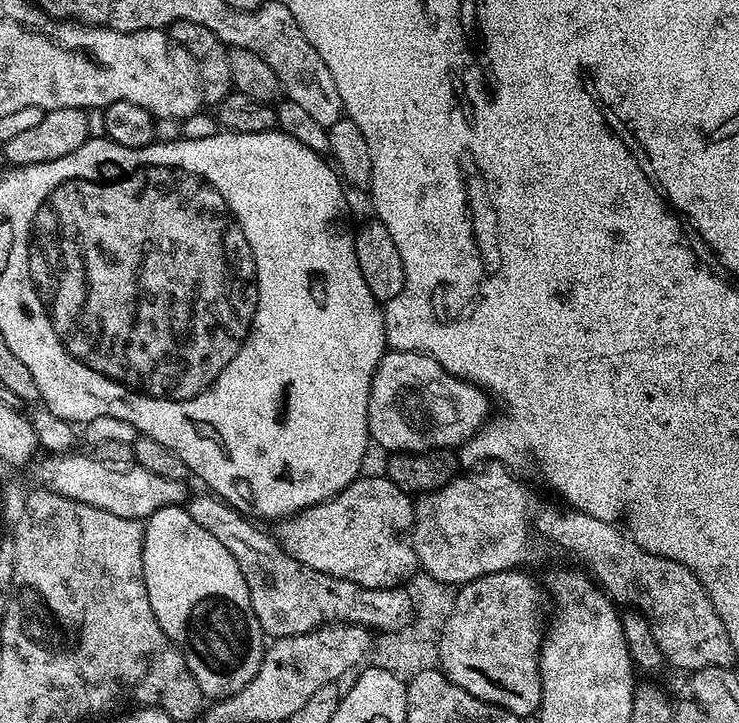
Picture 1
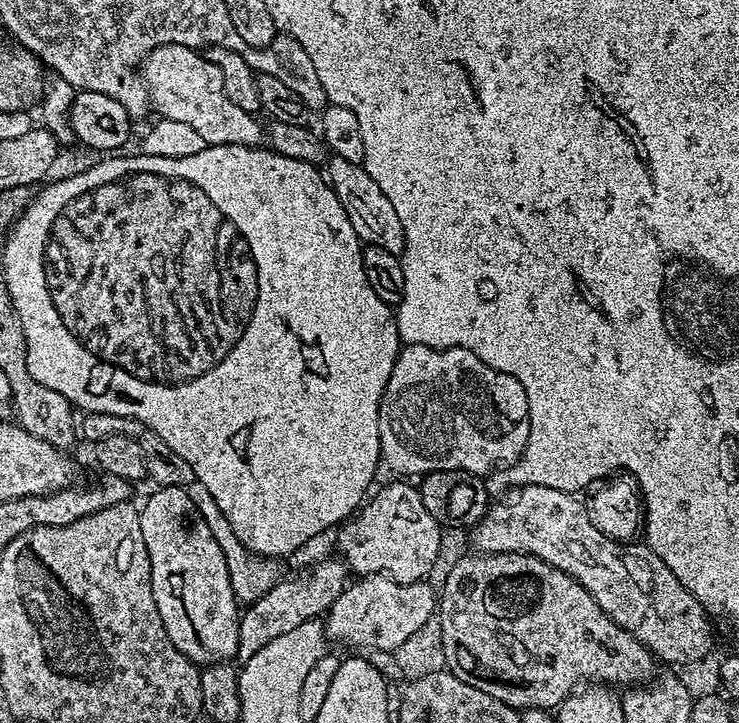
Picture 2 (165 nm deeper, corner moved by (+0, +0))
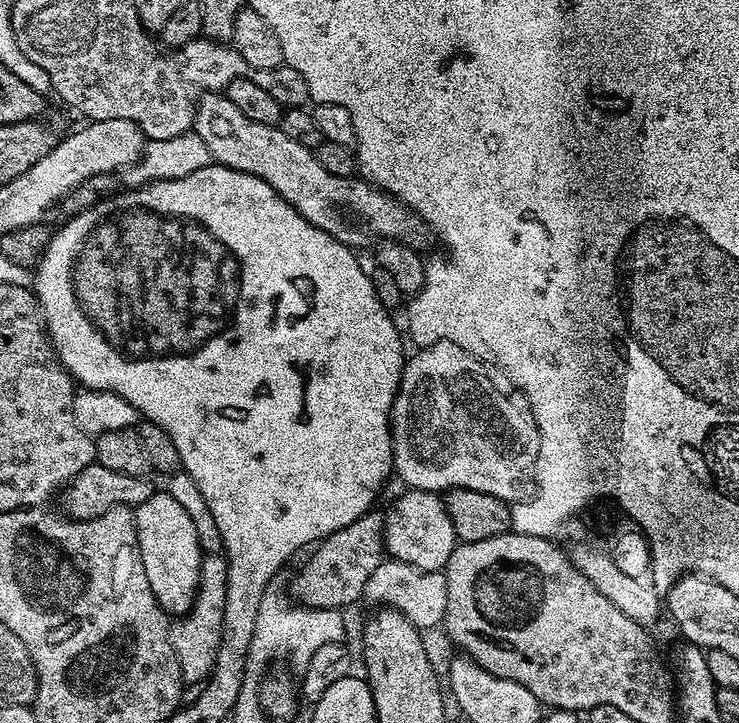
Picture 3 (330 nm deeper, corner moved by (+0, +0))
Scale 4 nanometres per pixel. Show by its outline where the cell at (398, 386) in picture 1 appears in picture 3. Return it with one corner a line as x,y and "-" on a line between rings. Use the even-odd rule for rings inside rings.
439,340
437,344
430,344
416,350
404,361
404,373
398,386
398,394
394,398
392,418
390,421
392,430
392,463
395,475
405,480
408,488
421,488
427,492
443,493
449,488
465,488
466,490
478,490
478,494
494,494
494,498
502,498
509,502
525,499
524,487
531,485
534,480
536,463
538,462
538,422
534,422
534,414
530,410
530,402
521,394
519,388
515,388
497,368
491,364
479,360
477,356
470,355
462,346
454,346
454,342

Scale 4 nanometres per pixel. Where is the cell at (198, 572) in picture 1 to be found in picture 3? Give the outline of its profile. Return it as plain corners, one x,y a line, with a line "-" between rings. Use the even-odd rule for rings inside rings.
156,490
146,502
135,505
136,537
138,550
142,554
142,567
146,569
146,579
150,581
150,590
154,590
154,598
163,606
169,617
179,618
191,610
196,600
196,591
200,588
200,561
202,549
198,542
198,530
194,530
194,522
190,522
190,514
182,510
182,506
174,498
170,498
167,490

